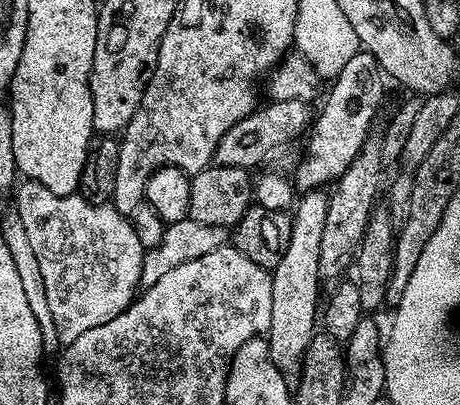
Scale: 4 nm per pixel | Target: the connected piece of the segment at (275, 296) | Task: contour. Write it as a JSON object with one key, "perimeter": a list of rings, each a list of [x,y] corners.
{"perimeter":[[[305,191],[300,194],[291,213],[291,243],[287,245],[283,259],[279,259],[279,263],[271,271],[271,327],[267,334],[269,354],[290,387],[296,386],[301,378],[305,352],[319,325],[317,296],[321,293],[321,285],[323,286],[319,271],[319,247],[323,243],[323,225],[327,223],[328,207],[328,192]]]}

